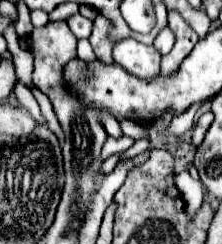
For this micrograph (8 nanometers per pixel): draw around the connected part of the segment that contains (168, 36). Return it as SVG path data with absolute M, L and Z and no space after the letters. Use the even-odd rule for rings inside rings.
M165 27L165 29L157 35L157 39L155 39L155 47L157 47L157 51L159 51L161 55L169 53L171 47L173 47L173 43L175 43L175 37L173 37L173 33L171 33L167 27Z

